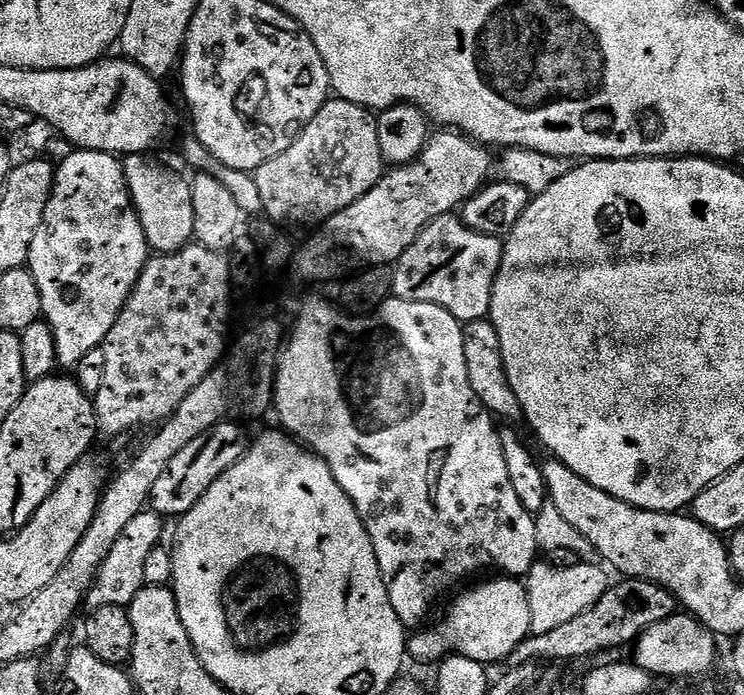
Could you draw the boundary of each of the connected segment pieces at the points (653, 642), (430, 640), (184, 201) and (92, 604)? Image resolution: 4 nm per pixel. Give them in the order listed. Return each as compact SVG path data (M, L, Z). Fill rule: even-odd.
M675 614L650 625L634 641L634 663L653 678L660 676L700 676L716 664L717 637L691 614Z
M500 574L497 575L495 578L488 579L496 580L488 580L485 582L485 584L480 584L477 586L477 588L472 588L469 590L469 592L462 593L461 596L458 597L457 600L449 606L448 617L446 617L445 620L437 626L437 628L425 627L423 630L420 630L425 630L425 632L420 632L417 634L416 637L413 638L413 640L411 637L411 639L407 641L406 652L413 661L431 662L430 660L433 660L433 662L439 662L445 659L445 657L447 657L449 654L455 654L457 656L465 656L466 658L474 658L475 660L477 660L477 662L485 666L493 666L492 664L498 663L499 660L502 660L502 662L504 662L509 659L509 656L511 652L515 650L515 647L518 646L519 643L522 643L524 639L528 638L530 633L532 632L532 623L530 622L530 598L528 597L528 589L523 583L521 583L519 579L513 578L511 576Z
M135 152L133 156L123 157L124 176L128 180L128 189L132 195L132 205L136 207L138 218L142 222L142 230L146 234L146 242L153 253L180 252L194 240L194 201L190 199L190 183L183 180L172 168L151 160L151 155Z
M151 510L139 512L128 523L126 530L122 530L118 542L114 542L114 550L106 554L96 575L96 581L92 583L92 589L84 598L83 607L88 612L98 610L102 606L127 606L131 604L134 594L138 594L138 590L146 587L142 565L150 555L150 550L161 547L163 540L160 539L164 536L164 524L166 524L165 517Z

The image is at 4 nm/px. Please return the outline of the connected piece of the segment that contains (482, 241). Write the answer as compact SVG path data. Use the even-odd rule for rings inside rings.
M449 214L434 218L414 238L410 247L401 254L391 269L391 295L397 300L413 300L414 302L430 302L445 308L454 318L461 322L483 320L492 311L492 295L494 282L498 278L498 270L504 257L504 240L499 236L482 234L470 226L466 226L459 215Z

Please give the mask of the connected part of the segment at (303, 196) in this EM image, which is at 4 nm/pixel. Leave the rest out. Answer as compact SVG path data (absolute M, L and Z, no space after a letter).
M330 98L320 107L318 114L310 118L292 145L285 152L258 166L254 175L258 182L258 194L262 194L263 215L271 223L288 229L304 228L307 224L323 224L334 214L358 202L358 198L365 196L379 182L385 171L386 161L378 142L373 113L349 100Z

